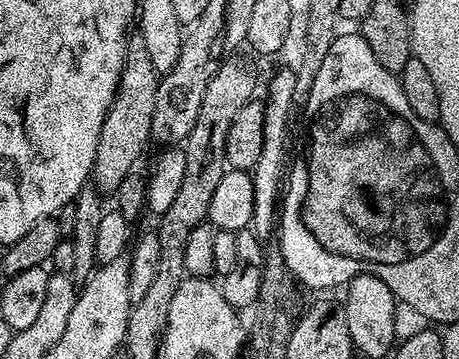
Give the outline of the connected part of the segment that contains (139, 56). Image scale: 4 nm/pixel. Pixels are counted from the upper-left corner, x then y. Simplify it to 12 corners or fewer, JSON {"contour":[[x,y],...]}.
{"contour":[[128,37],[91,177],[102,194],[151,144],[159,73]]}

